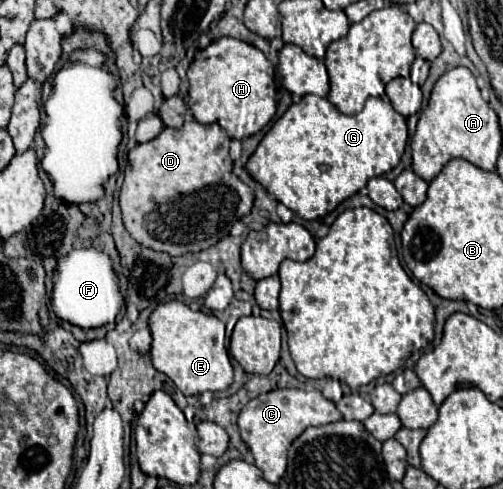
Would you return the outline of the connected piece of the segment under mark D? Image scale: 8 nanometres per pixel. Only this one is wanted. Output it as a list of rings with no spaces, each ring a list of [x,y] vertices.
[[[187,120],[181,128],[163,128],[157,138],[137,144],[129,152],[129,166],[125,168],[125,182],[119,194],[127,232],[141,246],[167,252],[171,256],[201,252],[217,244],[229,234],[237,220],[251,212],[253,200],[253,190],[233,174],[227,132],[219,124],[199,124],[197,120]]]

